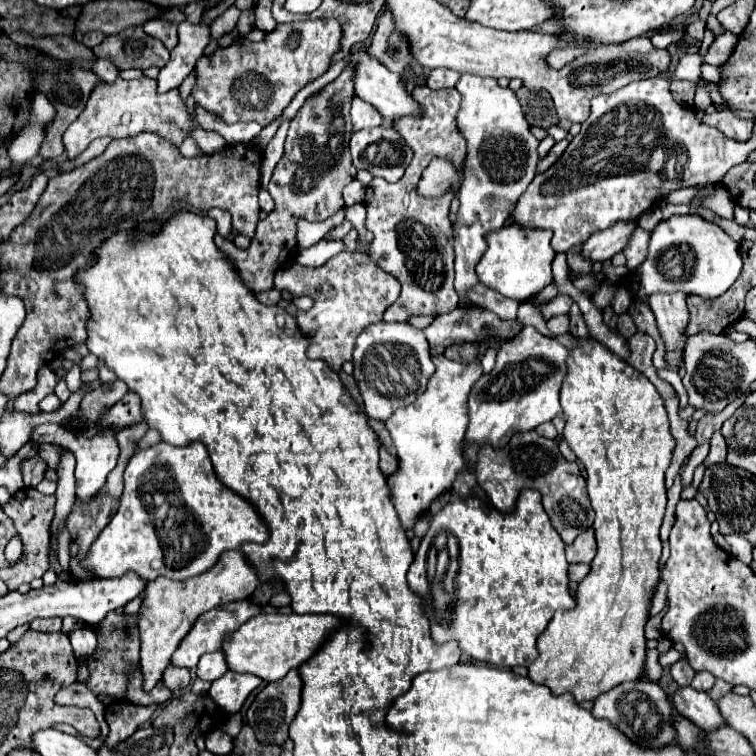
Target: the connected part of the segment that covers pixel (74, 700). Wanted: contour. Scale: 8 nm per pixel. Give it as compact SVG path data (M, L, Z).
M71 683L69 687L61 689L55 697L55 703L59 705L77 705L77 707L89 707L91 711L95 711L95 717L97 721L103 725L103 743L107 739L107 733L109 733L109 727L105 723L105 717L103 717L103 703L91 693L91 689L85 685L85 683Z

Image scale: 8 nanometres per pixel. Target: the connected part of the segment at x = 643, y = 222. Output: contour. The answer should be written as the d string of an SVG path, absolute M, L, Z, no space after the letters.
M653 207L653 211L645 211L645 215L639 217L639 227L643 227L645 231L653 231L653 227L657 227L657 223L663 221L663 215L661 215L661 209Z

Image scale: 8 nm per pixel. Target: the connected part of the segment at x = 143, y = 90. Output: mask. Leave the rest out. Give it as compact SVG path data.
M145 75L131 81L115 79L113 83L99 83L91 93L83 113L71 123L71 127L67 127L63 135L65 153L67 153L67 159L73 161L97 137L123 139L123 137L139 135L143 131L153 131L175 145L179 145L185 137L189 137L191 117L185 103L179 97L179 91L169 91L161 95L157 93L157 81Z

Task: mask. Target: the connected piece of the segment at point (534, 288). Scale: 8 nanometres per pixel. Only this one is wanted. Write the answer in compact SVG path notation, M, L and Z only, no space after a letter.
M513 223L505 225L501 231L491 233L487 251L475 267L479 281L483 281L483 285L487 285L489 289L495 289L501 295L517 299L521 303L533 299L541 289L553 283L551 263L555 259L555 251L549 245L551 235L553 235L551 231L523 229L517 225L513 227Z

